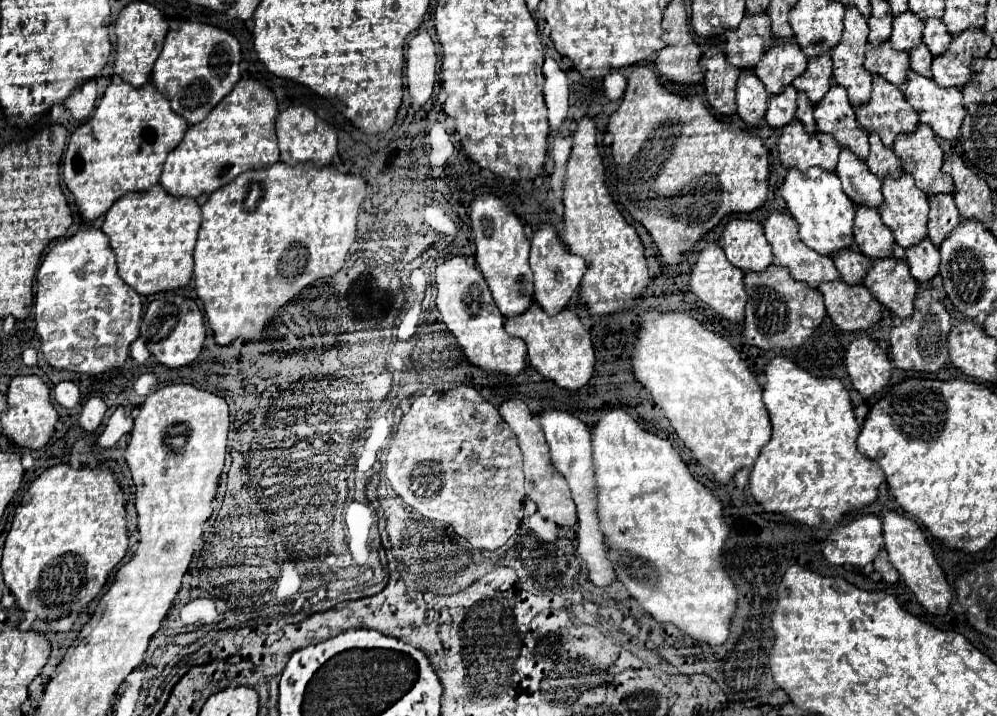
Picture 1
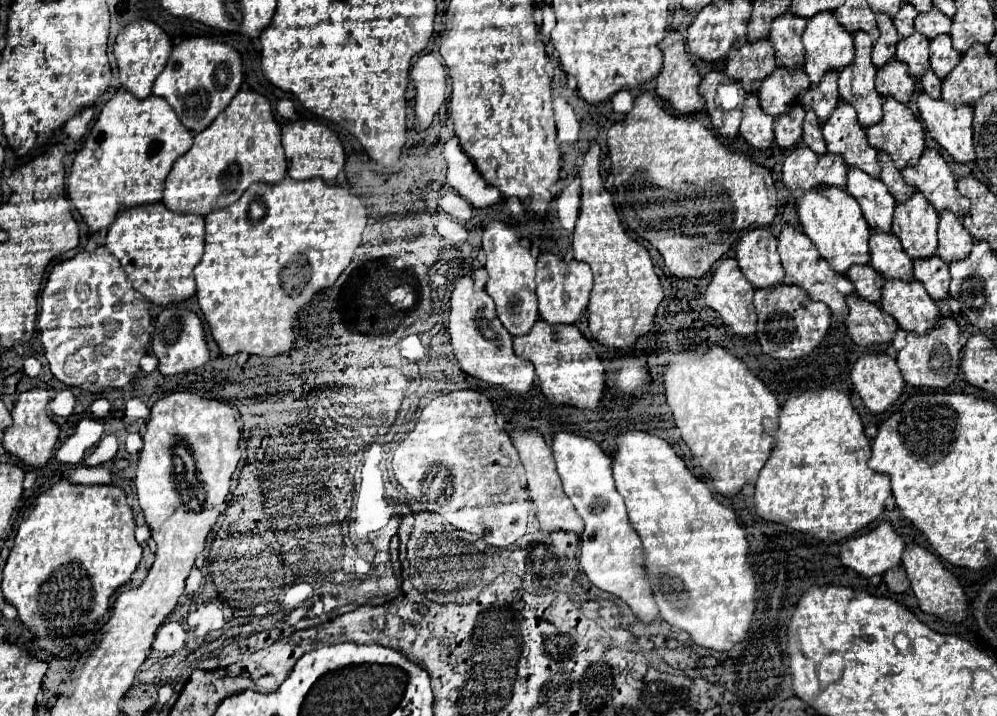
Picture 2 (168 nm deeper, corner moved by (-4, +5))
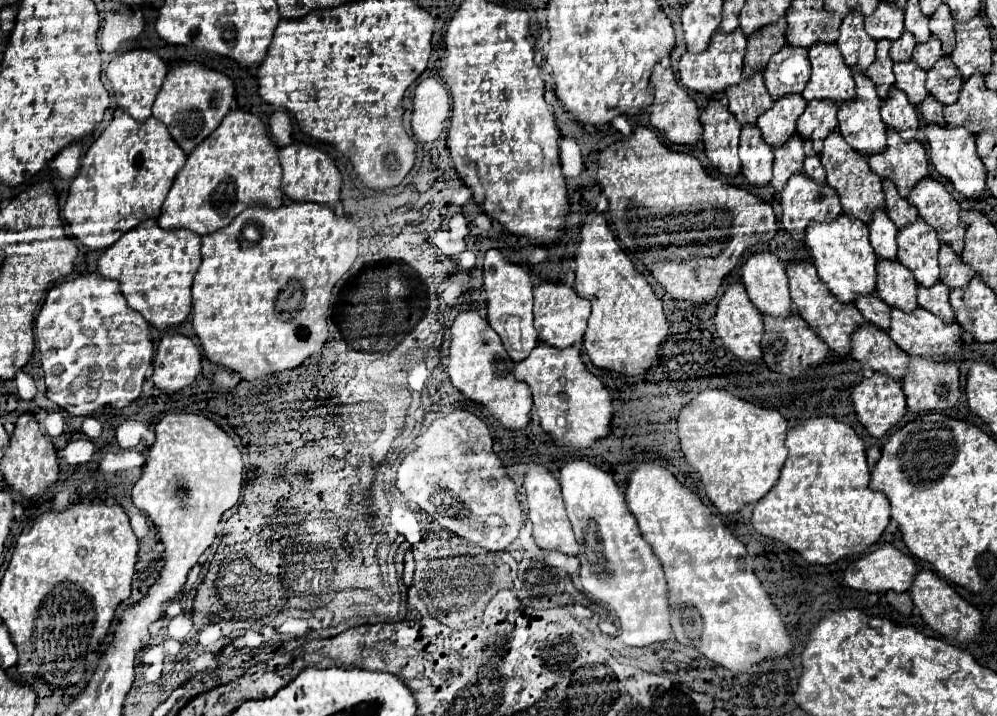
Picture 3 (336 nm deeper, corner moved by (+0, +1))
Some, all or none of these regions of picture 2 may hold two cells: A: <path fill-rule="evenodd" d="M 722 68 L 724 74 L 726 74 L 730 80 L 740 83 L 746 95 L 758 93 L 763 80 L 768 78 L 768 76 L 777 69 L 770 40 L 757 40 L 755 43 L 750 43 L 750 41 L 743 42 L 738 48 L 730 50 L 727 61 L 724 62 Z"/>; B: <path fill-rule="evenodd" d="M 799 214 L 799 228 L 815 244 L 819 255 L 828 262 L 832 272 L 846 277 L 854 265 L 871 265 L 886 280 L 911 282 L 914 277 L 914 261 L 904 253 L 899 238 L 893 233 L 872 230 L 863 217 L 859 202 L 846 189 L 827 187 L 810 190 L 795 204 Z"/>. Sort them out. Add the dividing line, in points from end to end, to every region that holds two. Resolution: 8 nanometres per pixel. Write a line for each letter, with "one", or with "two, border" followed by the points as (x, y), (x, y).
A: one
B: two, border (872, 230), (868, 242), (869, 263)

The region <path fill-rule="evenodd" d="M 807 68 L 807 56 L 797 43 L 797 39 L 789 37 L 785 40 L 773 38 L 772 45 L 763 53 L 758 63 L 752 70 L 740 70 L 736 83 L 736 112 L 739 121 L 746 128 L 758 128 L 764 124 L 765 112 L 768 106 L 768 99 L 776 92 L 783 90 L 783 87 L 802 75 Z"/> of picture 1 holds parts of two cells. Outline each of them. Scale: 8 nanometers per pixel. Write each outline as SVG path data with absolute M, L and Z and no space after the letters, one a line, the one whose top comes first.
M789 37L785 40L773 38L772 45L767 48L752 70L771 96L782 91L785 85L792 84L806 68L807 56L797 39Z
M740 70L736 83L736 112L746 128L758 128L764 124L765 112L770 95L763 82L753 70Z

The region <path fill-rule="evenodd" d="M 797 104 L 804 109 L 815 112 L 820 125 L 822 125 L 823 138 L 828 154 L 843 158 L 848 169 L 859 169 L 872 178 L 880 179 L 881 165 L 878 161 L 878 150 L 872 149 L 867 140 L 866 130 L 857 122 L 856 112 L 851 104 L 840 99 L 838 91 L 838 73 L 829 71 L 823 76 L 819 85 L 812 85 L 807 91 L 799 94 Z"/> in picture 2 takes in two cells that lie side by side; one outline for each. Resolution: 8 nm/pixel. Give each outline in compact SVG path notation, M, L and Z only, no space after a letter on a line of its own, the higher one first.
M829 71L819 85L812 85L799 94L796 103L815 112L820 125L825 124L839 103L838 73Z
M839 99L835 111L822 124L822 133L828 154L843 158L848 169L863 170L872 178L880 179L878 150L869 145L866 130L857 122L851 104Z

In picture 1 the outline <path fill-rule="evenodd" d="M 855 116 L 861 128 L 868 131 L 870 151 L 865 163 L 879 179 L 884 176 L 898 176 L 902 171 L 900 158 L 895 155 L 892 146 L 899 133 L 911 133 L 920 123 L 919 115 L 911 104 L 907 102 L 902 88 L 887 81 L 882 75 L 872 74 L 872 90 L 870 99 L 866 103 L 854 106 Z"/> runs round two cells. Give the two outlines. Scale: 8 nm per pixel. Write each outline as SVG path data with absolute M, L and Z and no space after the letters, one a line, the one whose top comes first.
M872 74L870 99L866 103L854 106L854 111L861 128L867 131L875 131L879 134L881 142L889 147L893 146L894 139L899 136L899 133L911 133L920 123L919 115L907 102L905 94L902 93L902 88L878 74Z
M868 131L868 143L870 151L868 157L865 158L865 163L869 170L879 179L884 179L887 175L898 176L902 171L902 164L892 147L883 144L875 131Z

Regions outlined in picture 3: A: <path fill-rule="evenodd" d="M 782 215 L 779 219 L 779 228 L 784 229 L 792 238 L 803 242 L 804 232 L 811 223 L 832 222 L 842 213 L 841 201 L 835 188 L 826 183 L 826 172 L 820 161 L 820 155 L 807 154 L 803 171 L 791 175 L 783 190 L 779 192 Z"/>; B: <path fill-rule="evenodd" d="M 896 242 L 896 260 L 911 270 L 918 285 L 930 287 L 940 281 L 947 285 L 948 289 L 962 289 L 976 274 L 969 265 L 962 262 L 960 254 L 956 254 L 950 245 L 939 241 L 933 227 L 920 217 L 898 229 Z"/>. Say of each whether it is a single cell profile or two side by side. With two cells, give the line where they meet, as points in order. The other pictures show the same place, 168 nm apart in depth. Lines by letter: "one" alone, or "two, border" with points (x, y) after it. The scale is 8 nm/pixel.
A: two, border (802, 171), (816, 181), (825, 183)
B: two, border (941, 242), (937, 252), (940, 280)

